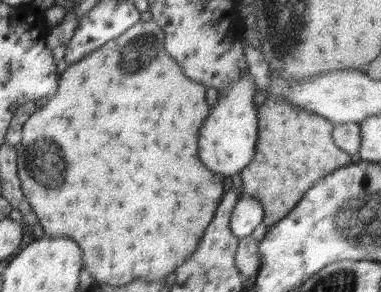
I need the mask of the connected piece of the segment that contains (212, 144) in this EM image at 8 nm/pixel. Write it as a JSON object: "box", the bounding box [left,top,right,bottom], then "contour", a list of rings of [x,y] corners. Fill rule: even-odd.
{"box":[199,73,259,178],"contour":[[[247,73],[225,91],[219,92],[219,100],[215,107],[211,107],[209,116],[203,122],[201,136],[199,136],[199,160],[213,172],[222,174],[223,178],[239,174],[251,161],[257,146],[259,132],[259,118],[257,118],[256,106],[253,103],[256,88],[252,76]]]}

